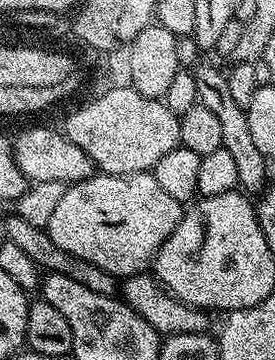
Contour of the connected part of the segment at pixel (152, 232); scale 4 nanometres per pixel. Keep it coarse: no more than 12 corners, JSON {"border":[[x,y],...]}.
{"border":[[153,172],[73,182],[52,243],[119,279],[176,231]]}

